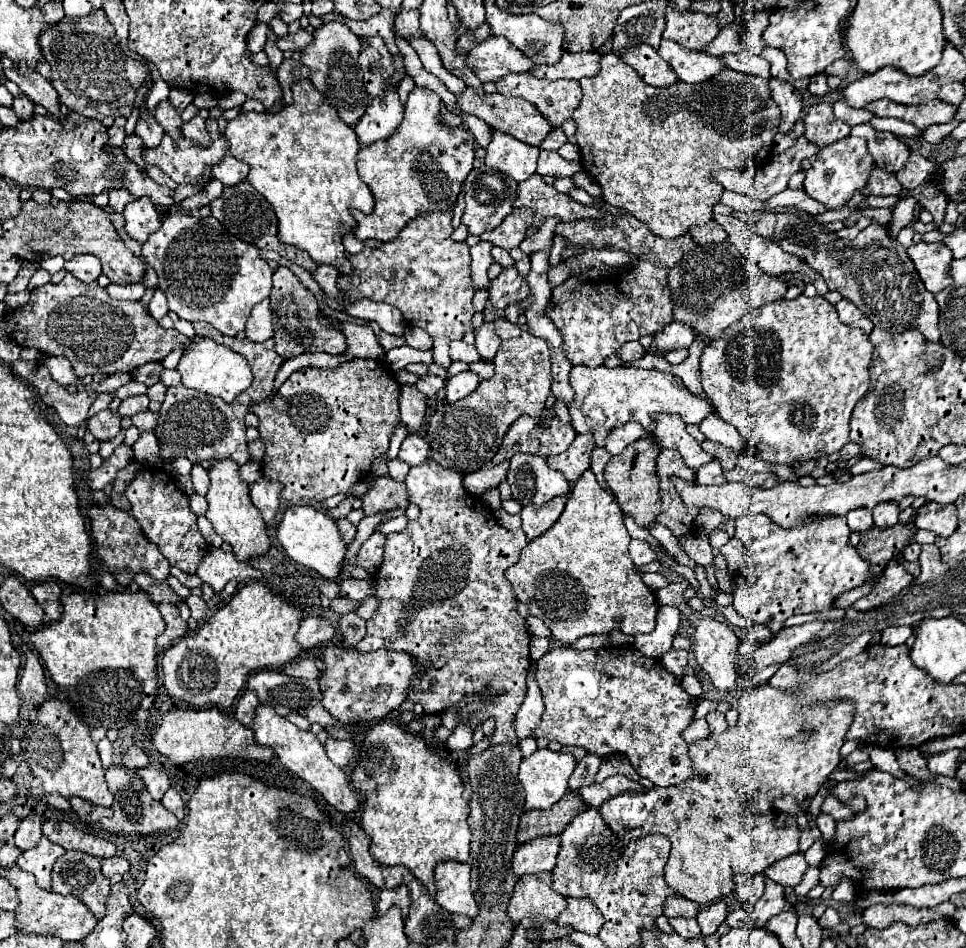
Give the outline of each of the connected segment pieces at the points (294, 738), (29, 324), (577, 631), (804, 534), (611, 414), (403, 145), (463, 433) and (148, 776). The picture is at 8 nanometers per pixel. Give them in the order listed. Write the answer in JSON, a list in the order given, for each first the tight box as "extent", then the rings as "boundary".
[{"extent":[253,704,359,812],"boundary":[[[259,704],[255,710],[253,734],[261,746],[269,746],[275,752],[275,756],[293,774],[297,774],[299,778],[309,782],[333,808],[337,808],[341,812],[353,812],[359,806],[359,796],[351,788],[347,774],[327,758],[323,744],[317,740],[315,734],[299,730],[295,724],[287,722],[287,718],[279,716],[275,710],[271,710],[271,706],[265,706],[265,704]]]},{"extent":[5,274,191,378],"boundary":[[[67,274],[63,282],[59,284],[45,284],[41,288],[31,290],[31,300],[15,310],[9,310],[5,316],[7,324],[7,334],[21,346],[21,348],[37,348],[39,352],[51,354],[51,356],[65,356],[73,372],[83,378],[83,376],[93,376],[95,372],[103,374],[115,374],[115,372],[133,372],[135,368],[147,364],[147,362],[159,362],[163,360],[177,344],[183,348],[189,346],[191,338],[181,336],[177,330],[165,330],[153,320],[147,310],[143,308],[141,302],[131,302],[131,300],[113,300],[105,288],[101,288],[97,282],[83,284],[75,276]]]},{"extent":[507,470,659,644],"boundary":[[[585,470],[575,482],[559,520],[521,550],[519,562],[507,570],[507,580],[513,584],[517,600],[527,604],[531,616],[541,618],[549,626],[553,638],[563,644],[573,644],[587,634],[609,634],[615,628],[625,634],[651,632],[655,628],[659,604],[655,592],[643,584],[635,570],[627,550],[629,542],[631,536],[623,524],[623,512],[615,502],[615,496],[601,488],[591,470]]]},{"extent":[733,514,869,634],"boundary":[[[751,514],[737,520],[735,538],[741,540],[751,556],[747,566],[743,570],[737,570],[733,574],[733,580],[737,584],[737,592],[733,592],[733,606],[735,610],[749,618],[751,622],[767,624],[773,634],[783,628],[783,622],[793,614],[809,614],[809,612],[825,612],[833,608],[835,598],[841,592],[847,592],[855,586],[861,586],[867,578],[869,566],[859,558],[857,550],[849,546],[849,526],[845,518],[827,518],[821,522],[805,522],[803,526],[795,530],[785,530],[781,526],[775,526],[765,514]]]},{"extent":[569,366,713,446],"boundary":[[[573,366],[571,388],[575,392],[573,402],[569,404],[571,424],[579,434],[591,432],[597,446],[605,446],[609,432],[615,426],[623,426],[629,420],[635,420],[641,426],[649,428],[653,424],[653,414],[677,414],[683,418],[685,424],[699,424],[713,410],[713,406],[707,400],[693,396],[683,384],[679,386],[673,380],[673,374],[633,366]]]},{"extent":[351,88,475,242],"boundary":[[[413,88],[405,102],[405,116],[393,136],[371,146],[363,146],[357,154],[357,170],[363,182],[371,188],[375,206],[371,214],[351,209],[357,220],[355,238],[375,238],[389,242],[407,226],[409,218],[419,212],[451,210],[463,180],[473,168],[475,138],[461,126],[441,122],[441,98],[429,88]]]},{"extent":[427,318,551,474],"boundary":[[[497,318],[495,330],[501,338],[501,348],[495,362],[495,374],[489,380],[483,380],[477,390],[453,404],[439,402],[435,412],[429,418],[427,440],[431,446],[431,458],[443,468],[455,470],[459,474],[471,474],[491,462],[497,454],[505,432],[521,416],[529,414],[533,418],[541,416],[545,398],[551,388],[549,374],[549,346],[541,338],[521,330],[511,324],[507,318]]]},{"extent":[137,766,169,800],"boundary":[[[155,766],[141,768],[141,770],[137,770],[137,774],[139,774],[139,778],[145,782],[149,794],[151,794],[155,800],[161,800],[163,794],[167,792],[167,788],[169,788],[169,778],[167,778],[167,774],[165,774],[163,770],[155,768]]]}]

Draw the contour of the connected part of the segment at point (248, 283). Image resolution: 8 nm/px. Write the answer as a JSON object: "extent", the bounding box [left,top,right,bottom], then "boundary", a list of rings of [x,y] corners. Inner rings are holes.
{"extent":[143,212,273,336],"boundary":[[[181,212],[165,216],[161,228],[155,234],[151,234],[151,238],[143,244],[143,256],[157,272],[159,276],[157,286],[167,294],[169,308],[177,312],[179,318],[189,322],[197,320],[209,322],[225,336],[237,336],[239,332],[243,332],[253,306],[259,304],[263,298],[267,298],[271,292],[273,270],[269,268],[267,260],[259,256],[257,246],[233,240],[213,216],[195,218],[191,214],[181,214]]]}

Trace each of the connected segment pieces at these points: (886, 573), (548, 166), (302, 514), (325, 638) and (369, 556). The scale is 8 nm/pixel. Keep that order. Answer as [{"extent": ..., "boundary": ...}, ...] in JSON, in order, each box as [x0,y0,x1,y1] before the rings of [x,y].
[{"extent":[853,558,913,610],"boundary":[[[895,558],[887,564],[887,568],[883,570],[883,576],[875,584],[875,588],[867,596],[859,598],[853,604],[853,608],[855,610],[871,610],[875,606],[881,606],[883,602],[887,602],[889,598],[899,594],[905,586],[909,586],[911,580],[913,580],[913,576],[909,574],[909,570],[901,566],[899,558]]]},{"extent":[537,150,581,176],"boundary":[[[541,150],[539,162],[537,162],[537,172],[541,176],[573,176],[577,172],[581,172],[581,164],[579,162],[569,162],[563,160],[557,152],[551,150]]]},{"extent":[277,504,345,580],"boundary":[[[307,504],[289,506],[279,522],[277,540],[285,548],[285,552],[291,560],[295,560],[311,570],[317,570],[327,580],[333,580],[335,576],[339,576],[341,562],[345,556],[345,544],[339,536],[335,522],[329,516],[325,516],[321,510],[307,506]]]},{"extent":[297,616,335,650],"boundary":[[[309,616],[301,622],[301,628],[297,632],[297,642],[309,650],[321,642],[329,642],[335,636],[335,626],[323,618],[323,616]]]},{"extent":[355,532,385,574],"boundary":[[[375,532],[367,542],[361,544],[355,556],[355,566],[365,568],[369,574],[375,574],[383,562],[383,546],[385,546],[385,534]]]}]

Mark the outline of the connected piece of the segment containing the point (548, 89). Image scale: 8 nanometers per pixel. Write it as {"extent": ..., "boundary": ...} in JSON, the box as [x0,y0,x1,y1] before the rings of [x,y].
{"extent":[497,72,583,128],"boundary":[[[527,72],[509,74],[499,80],[497,92],[503,96],[519,96],[529,100],[551,122],[553,128],[561,128],[565,120],[573,116],[581,104],[583,92],[577,80],[539,80]]]}

